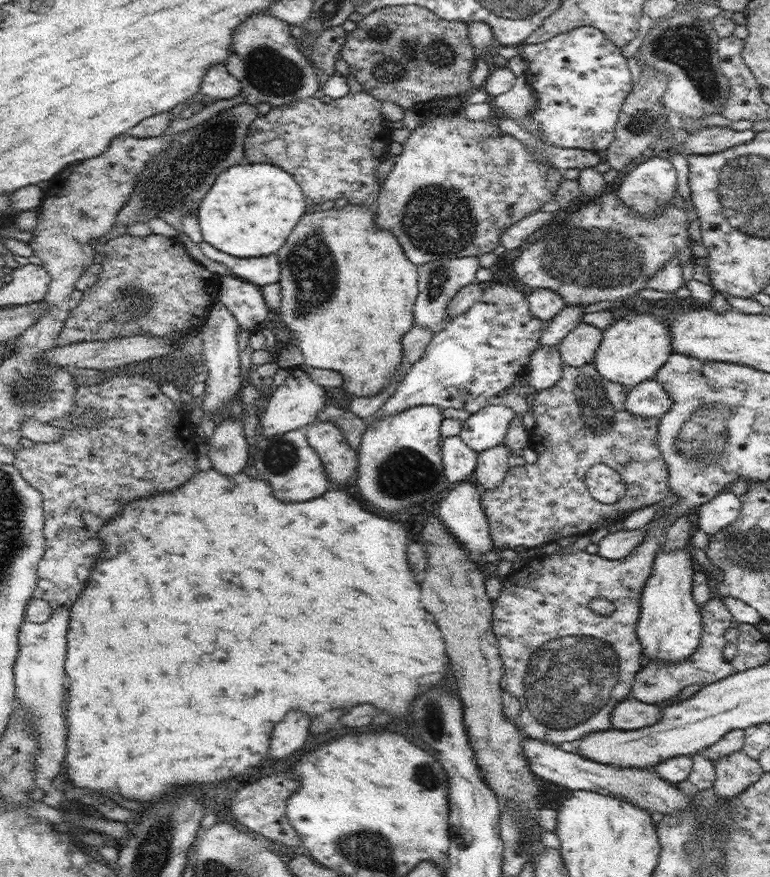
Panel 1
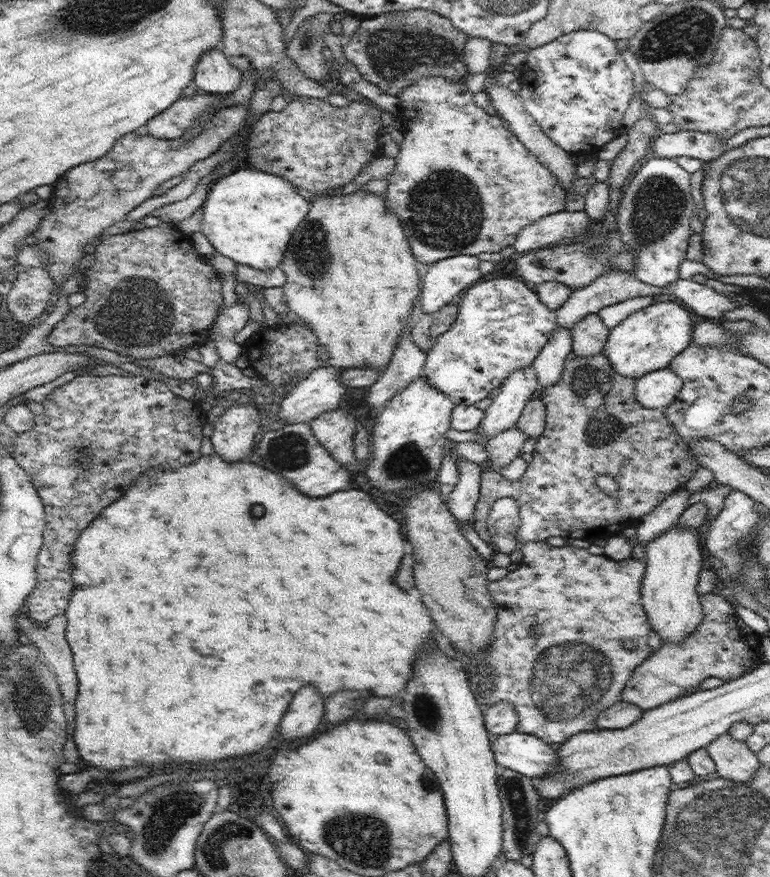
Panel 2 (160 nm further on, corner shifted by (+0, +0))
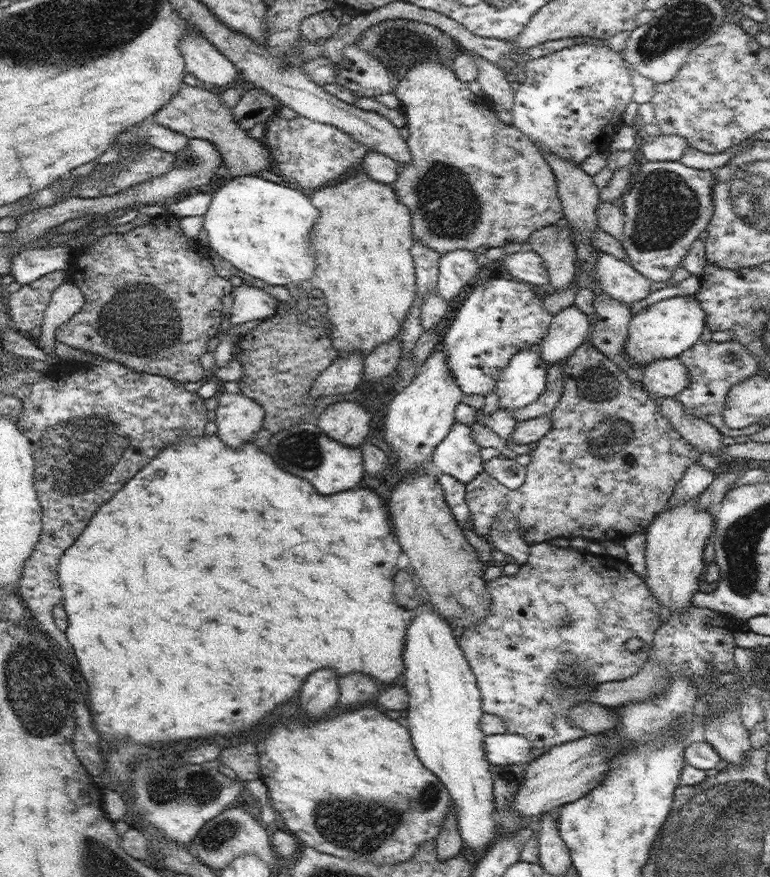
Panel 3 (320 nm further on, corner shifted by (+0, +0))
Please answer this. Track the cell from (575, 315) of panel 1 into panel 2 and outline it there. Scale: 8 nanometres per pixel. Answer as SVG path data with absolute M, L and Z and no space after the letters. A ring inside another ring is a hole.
M610 270L604 272L598 280L594 280L584 288L578 288L570 293L568 300L557 312L557 326L572 328L577 322L581 321L586 315L597 314L602 308L630 300L630 298L639 298L643 296L658 295L663 298L672 298L672 291L668 287L655 287L650 284L642 283L633 274L622 272L622 270Z

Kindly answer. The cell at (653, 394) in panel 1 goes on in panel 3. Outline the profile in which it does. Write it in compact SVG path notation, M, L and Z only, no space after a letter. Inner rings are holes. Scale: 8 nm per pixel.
M661 358L645 366L642 387L654 400L675 397L690 385L686 365L678 358Z

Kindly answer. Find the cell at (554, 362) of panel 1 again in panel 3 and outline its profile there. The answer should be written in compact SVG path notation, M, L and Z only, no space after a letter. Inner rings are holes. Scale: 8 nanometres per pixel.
M575 305L568 306L552 317L549 331L539 344L541 357L552 366L574 354L574 351L589 338L589 316Z

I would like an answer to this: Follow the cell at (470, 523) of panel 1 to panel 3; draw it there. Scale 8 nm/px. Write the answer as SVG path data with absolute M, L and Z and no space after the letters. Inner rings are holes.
M456 421L447 437L434 449L431 468L437 473L453 476L465 485L483 471L482 447L474 440L471 426Z

